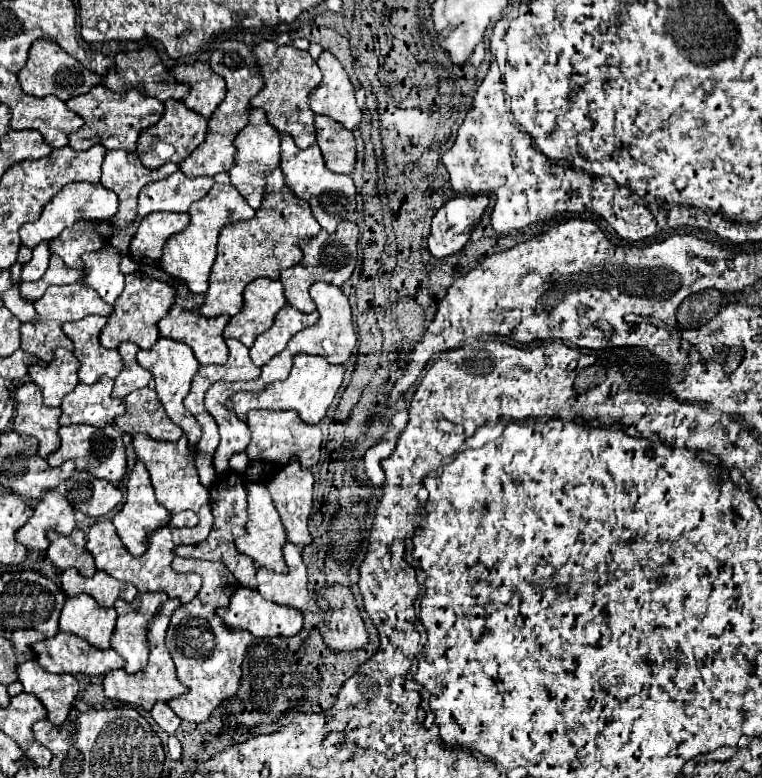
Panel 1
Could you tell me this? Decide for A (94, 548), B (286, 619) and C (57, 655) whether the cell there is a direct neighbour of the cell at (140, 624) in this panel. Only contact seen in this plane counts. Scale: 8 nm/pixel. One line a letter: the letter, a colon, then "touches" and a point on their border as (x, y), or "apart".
A: touches (154, 591)
B: apart
C: touches (120, 656)

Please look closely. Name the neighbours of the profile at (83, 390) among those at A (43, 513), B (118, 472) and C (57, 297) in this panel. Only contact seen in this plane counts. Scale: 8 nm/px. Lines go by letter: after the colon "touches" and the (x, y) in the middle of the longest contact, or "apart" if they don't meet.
A: apart
B: touches (86, 424)
C: apart

